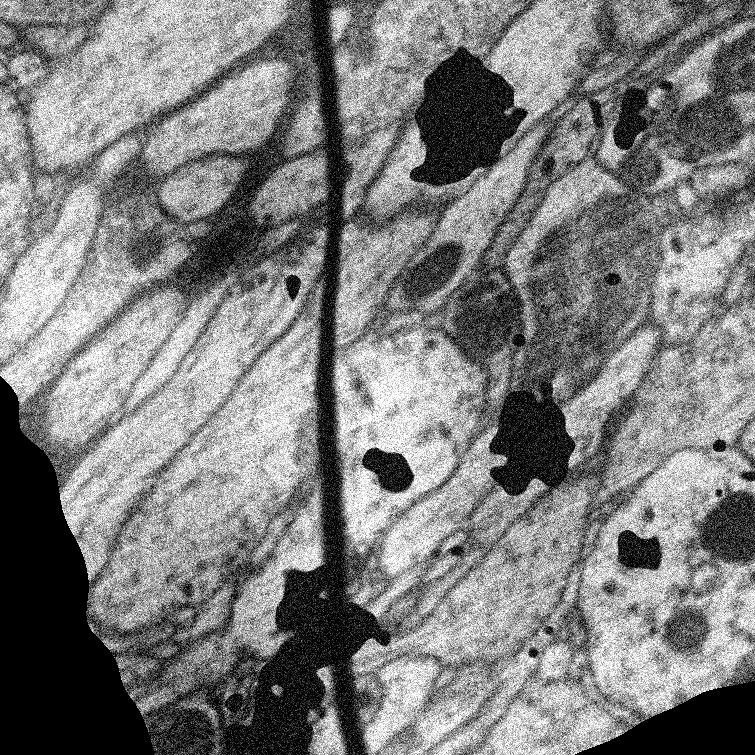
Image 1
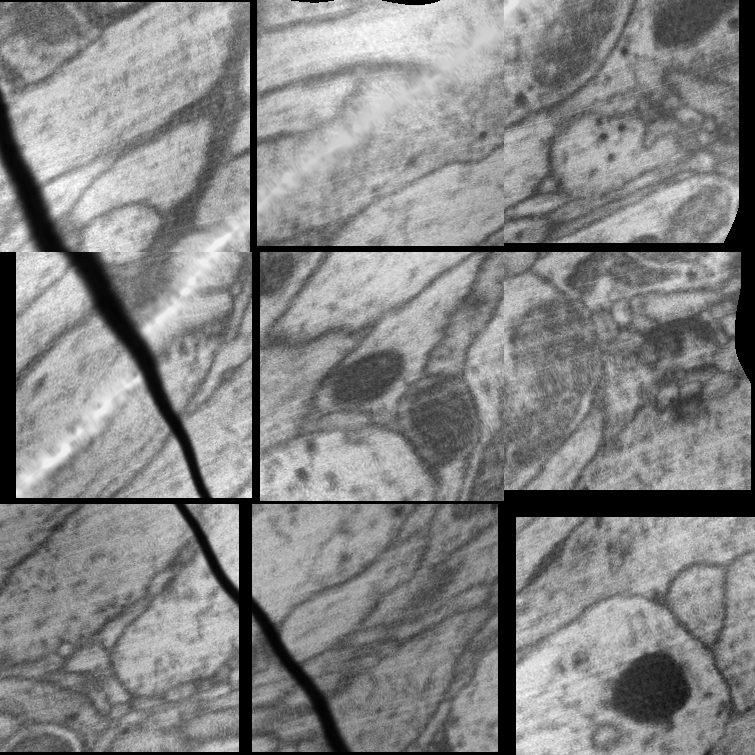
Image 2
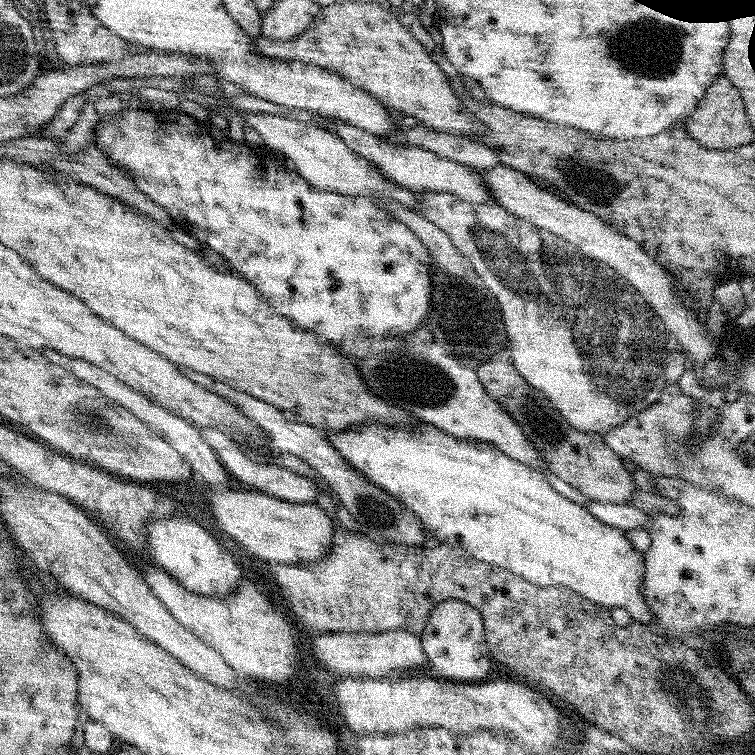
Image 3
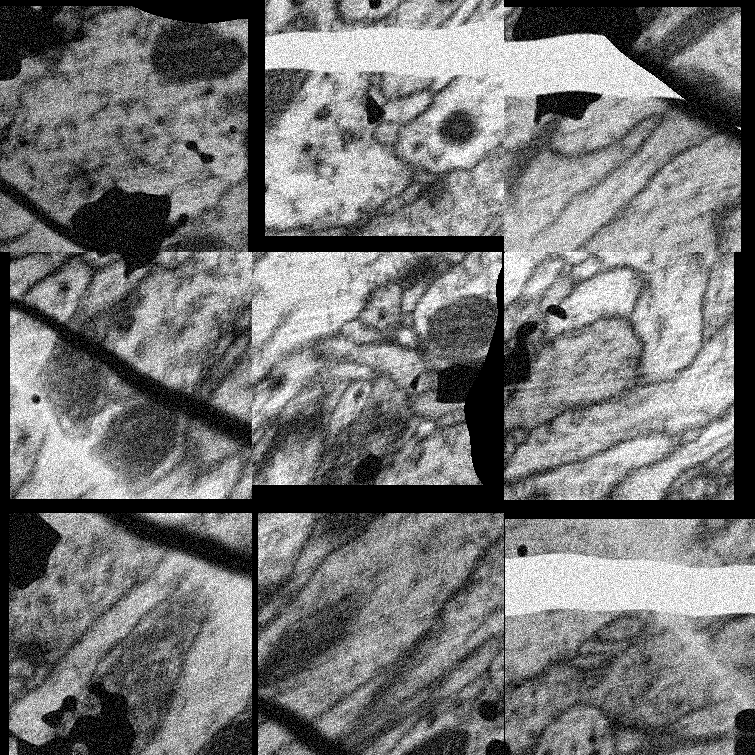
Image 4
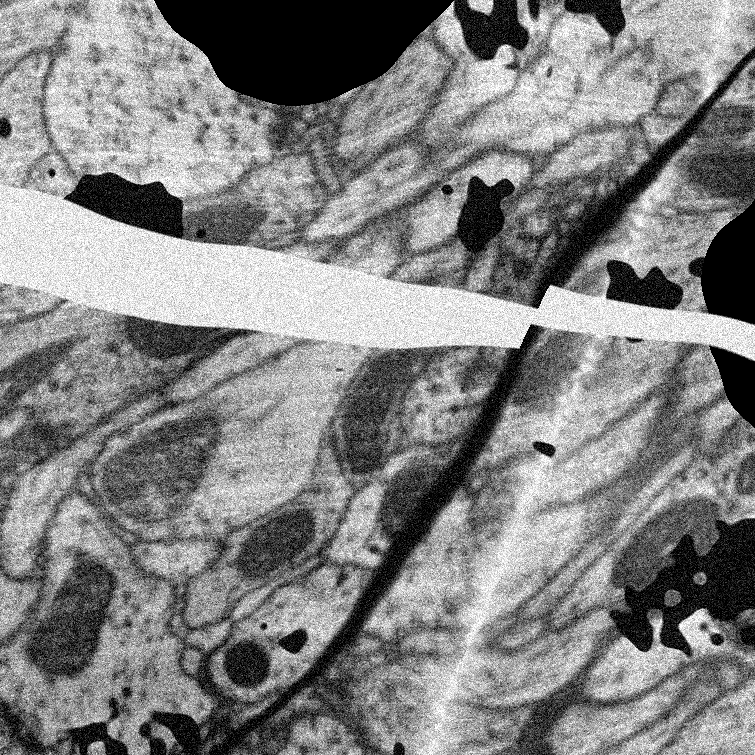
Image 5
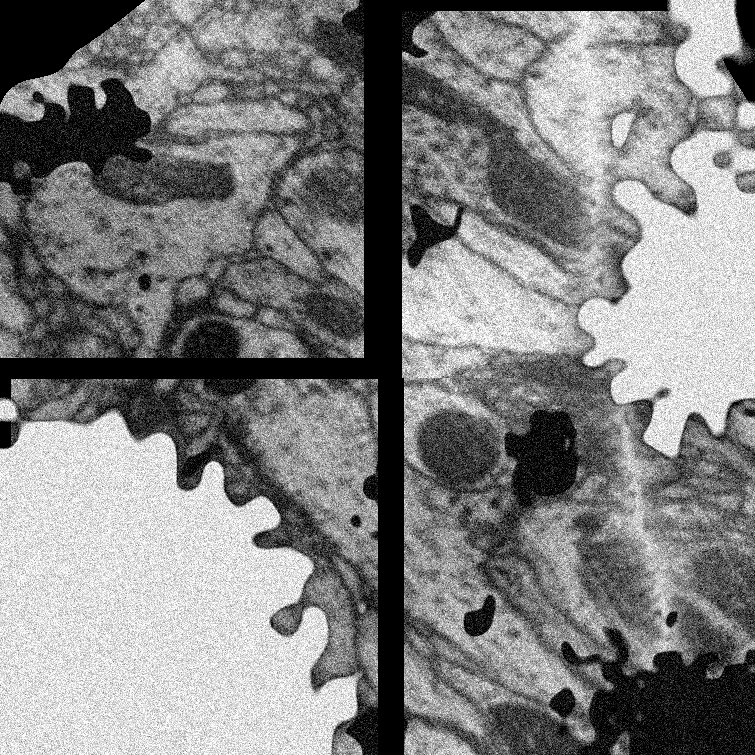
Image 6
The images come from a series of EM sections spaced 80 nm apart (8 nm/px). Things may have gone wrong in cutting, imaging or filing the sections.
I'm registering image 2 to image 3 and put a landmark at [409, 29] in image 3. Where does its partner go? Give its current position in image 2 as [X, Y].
[414, 742]

